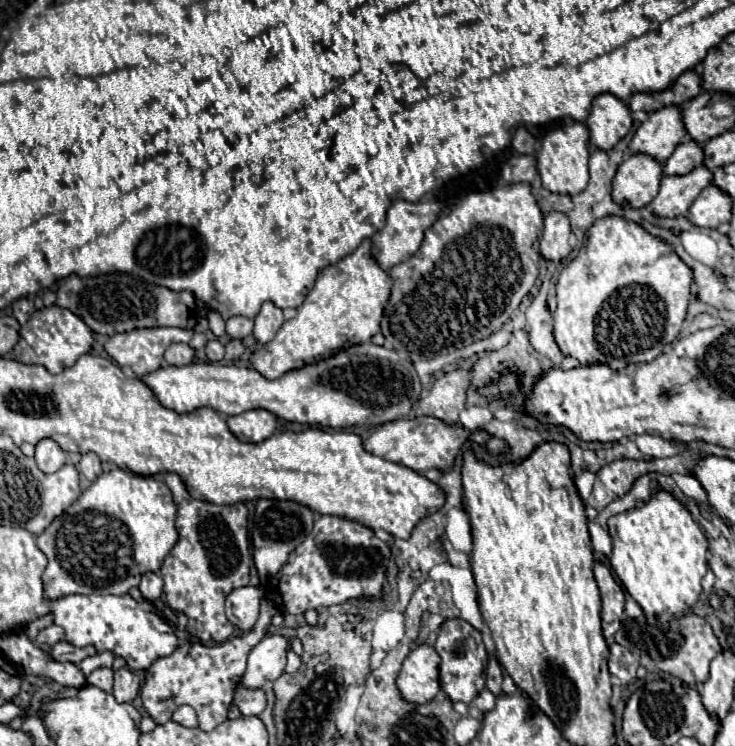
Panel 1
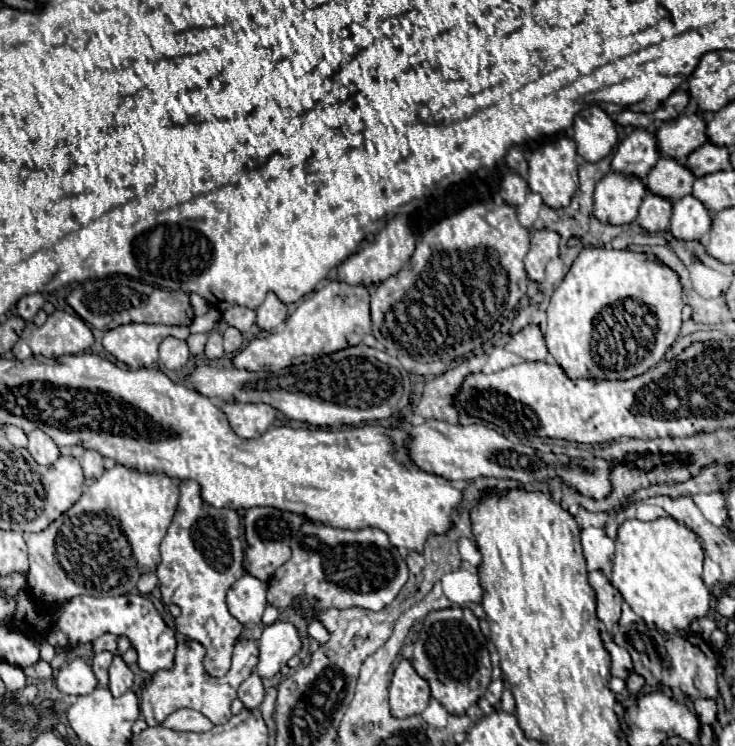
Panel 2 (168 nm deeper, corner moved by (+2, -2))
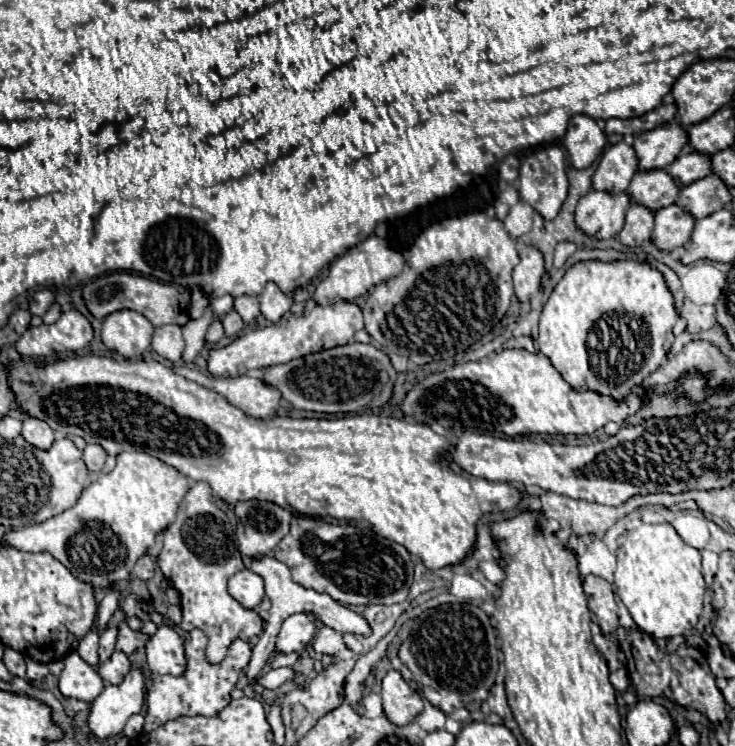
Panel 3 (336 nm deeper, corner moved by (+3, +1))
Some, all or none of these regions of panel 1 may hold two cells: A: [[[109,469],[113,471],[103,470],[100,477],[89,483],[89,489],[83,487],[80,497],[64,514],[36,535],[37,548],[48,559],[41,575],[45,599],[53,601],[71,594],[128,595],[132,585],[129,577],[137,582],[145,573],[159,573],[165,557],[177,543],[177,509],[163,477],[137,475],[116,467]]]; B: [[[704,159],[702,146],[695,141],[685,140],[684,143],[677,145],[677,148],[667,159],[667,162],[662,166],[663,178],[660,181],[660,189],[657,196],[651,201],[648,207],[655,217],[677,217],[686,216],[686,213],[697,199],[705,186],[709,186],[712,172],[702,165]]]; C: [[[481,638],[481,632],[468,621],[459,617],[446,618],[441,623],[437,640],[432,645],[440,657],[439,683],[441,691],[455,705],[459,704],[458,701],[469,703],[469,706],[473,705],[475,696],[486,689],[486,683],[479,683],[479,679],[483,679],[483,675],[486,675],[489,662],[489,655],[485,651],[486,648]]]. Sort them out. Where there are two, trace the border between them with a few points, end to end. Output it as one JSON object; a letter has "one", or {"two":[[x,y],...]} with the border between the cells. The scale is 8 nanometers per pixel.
{"A":"one","B":{"two":[[701,164],[685,174],[663,175]]},"C":"one"}

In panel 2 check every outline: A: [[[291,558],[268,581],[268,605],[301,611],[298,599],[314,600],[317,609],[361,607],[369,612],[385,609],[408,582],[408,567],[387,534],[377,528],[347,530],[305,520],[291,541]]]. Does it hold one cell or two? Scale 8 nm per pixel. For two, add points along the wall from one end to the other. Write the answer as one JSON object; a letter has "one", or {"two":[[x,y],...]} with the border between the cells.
{"A":"one"}

